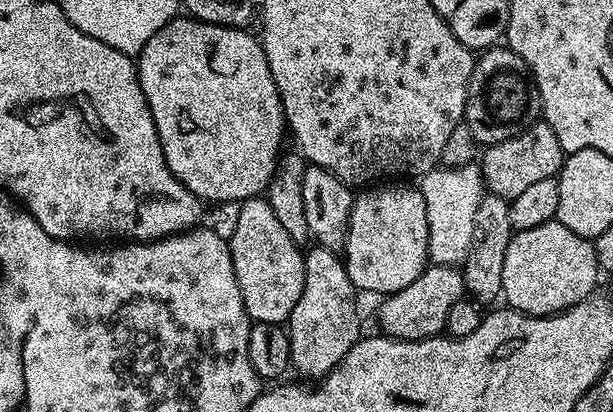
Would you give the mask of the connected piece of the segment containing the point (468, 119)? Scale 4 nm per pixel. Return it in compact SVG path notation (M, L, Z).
M506 45L488 48L475 59L475 67L467 85L467 103L463 117L476 142L484 147L504 142L527 129L540 117L539 100L535 84L525 60Z

